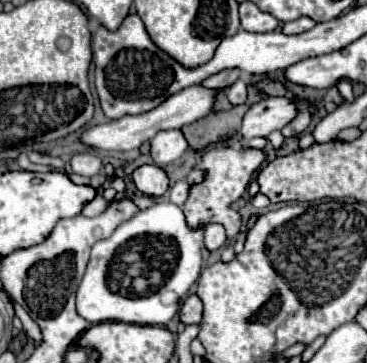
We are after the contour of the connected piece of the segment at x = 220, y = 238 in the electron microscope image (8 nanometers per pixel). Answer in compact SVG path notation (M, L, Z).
M212 223L206 227L206 235L204 235L204 247L208 251L216 251L220 249L224 243L226 243L226 233L224 233L224 227L220 223Z

